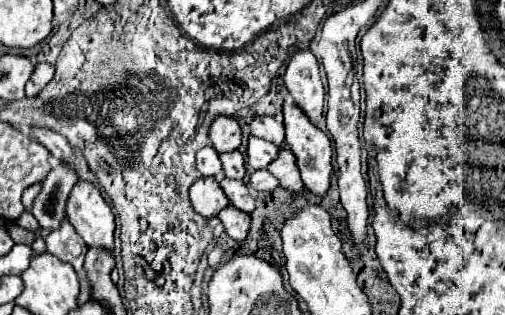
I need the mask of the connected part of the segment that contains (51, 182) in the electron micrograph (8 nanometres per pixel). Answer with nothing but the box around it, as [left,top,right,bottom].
[32,163,78,229]

